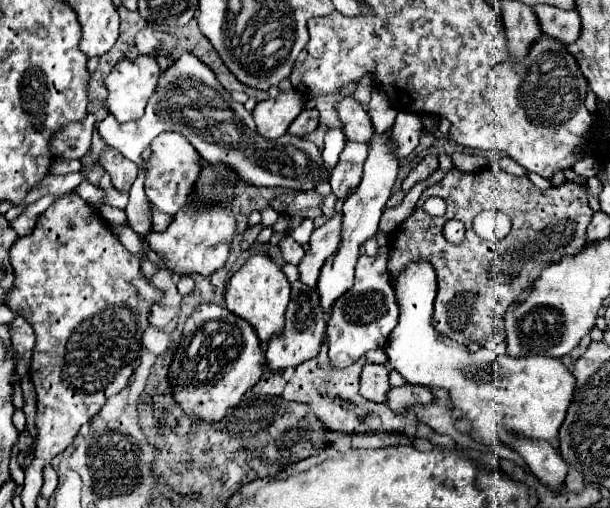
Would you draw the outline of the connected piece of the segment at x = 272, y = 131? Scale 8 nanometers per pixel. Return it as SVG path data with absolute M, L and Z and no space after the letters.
M296 90L278 94L276 100L264 100L258 102L252 116L256 122L256 130L260 136L266 140L276 140L280 138L290 122L302 112L302 96L296 94Z

